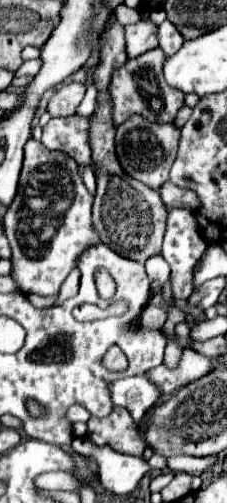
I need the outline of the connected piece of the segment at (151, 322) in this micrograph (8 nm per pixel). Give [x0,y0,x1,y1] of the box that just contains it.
[135,306,167,330]

